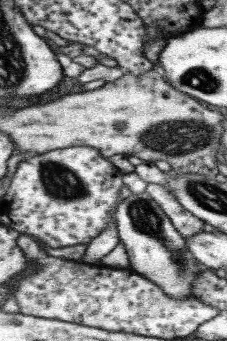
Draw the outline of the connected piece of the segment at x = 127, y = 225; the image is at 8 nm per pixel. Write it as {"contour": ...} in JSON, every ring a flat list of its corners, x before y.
{"contour":[[145,190,140,194,132,193,118,204,115,220,119,239,128,252,133,272,150,280,170,299,184,301,191,297,197,277,207,268,194,258,185,238,174,228,160,204]]}

